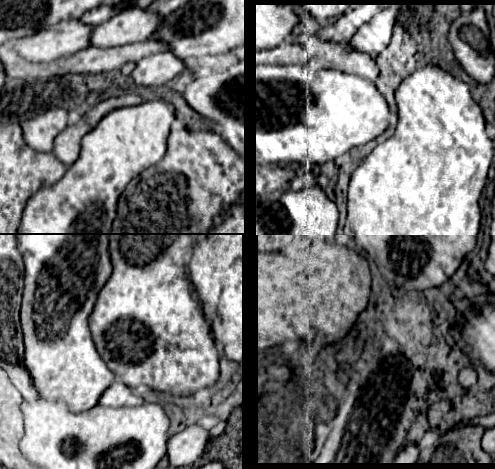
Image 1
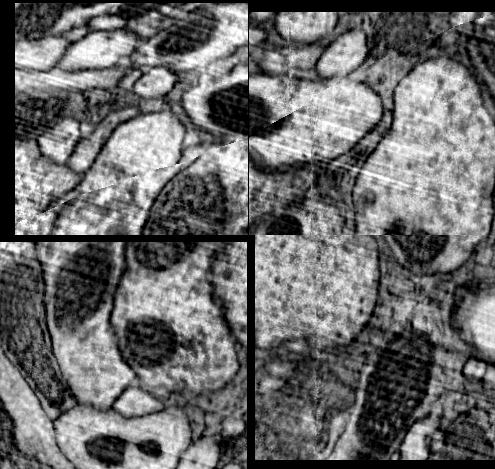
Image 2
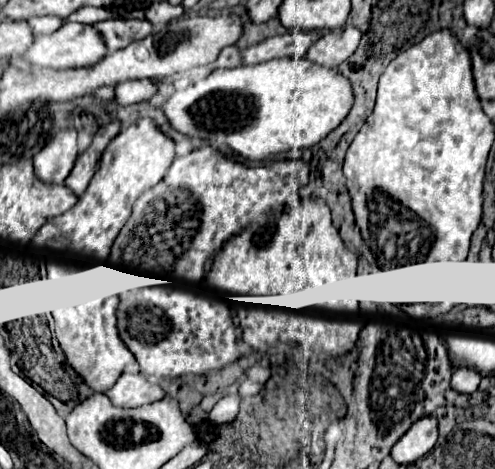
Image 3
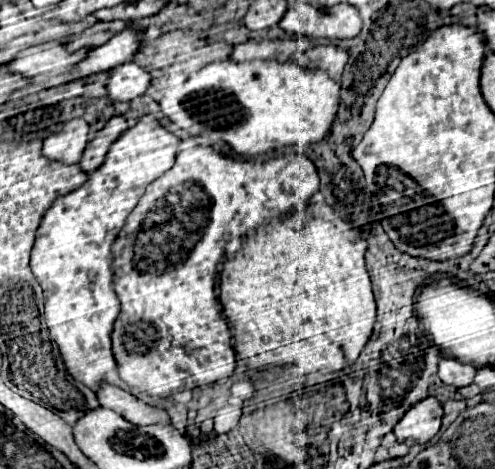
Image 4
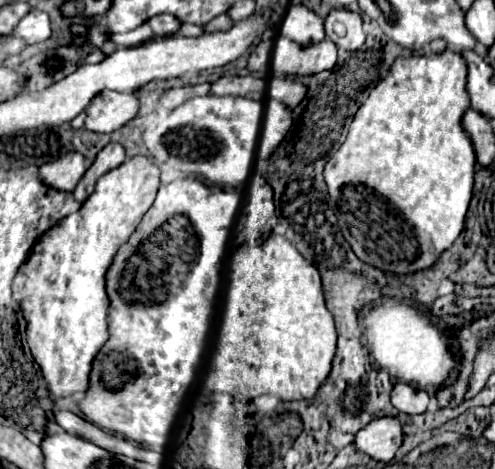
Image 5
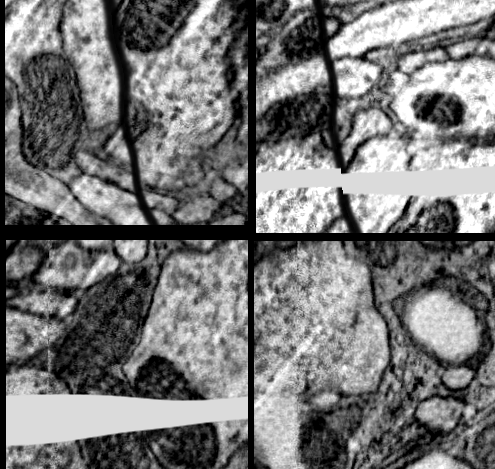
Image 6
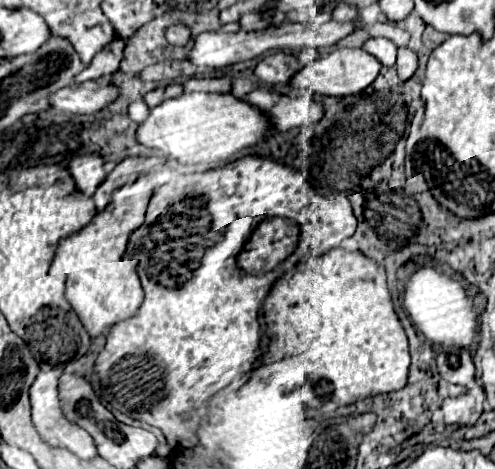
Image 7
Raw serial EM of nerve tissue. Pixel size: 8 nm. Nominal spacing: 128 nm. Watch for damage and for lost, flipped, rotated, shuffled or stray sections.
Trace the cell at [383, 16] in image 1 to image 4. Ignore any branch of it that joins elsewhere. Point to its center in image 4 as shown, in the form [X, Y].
[331, 58]

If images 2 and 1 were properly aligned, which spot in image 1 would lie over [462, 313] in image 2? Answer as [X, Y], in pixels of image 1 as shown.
[455, 321]

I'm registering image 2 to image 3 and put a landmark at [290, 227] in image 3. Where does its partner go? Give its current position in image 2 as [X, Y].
[307, 227]

